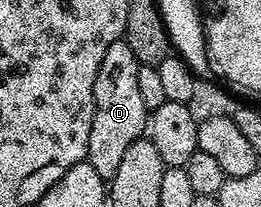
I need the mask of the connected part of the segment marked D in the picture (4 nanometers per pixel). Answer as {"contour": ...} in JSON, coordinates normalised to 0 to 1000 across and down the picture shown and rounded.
{"contour":[[[460,198],[418,217],[387,295],[387,333],[372,333],[356,623],[341,643],[330,783],[349,787],[356,816],[372,816],[398,874],[418,874],[441,850],[448,797],[464,797],[464,758],[479,758],[494,700],[552,667],[571,614],[571,541],[556,488],[540,488],[540,449],[525,415],[536,319],[525,275],[510,275],[510,237],[494,237],[479,198]]]}

